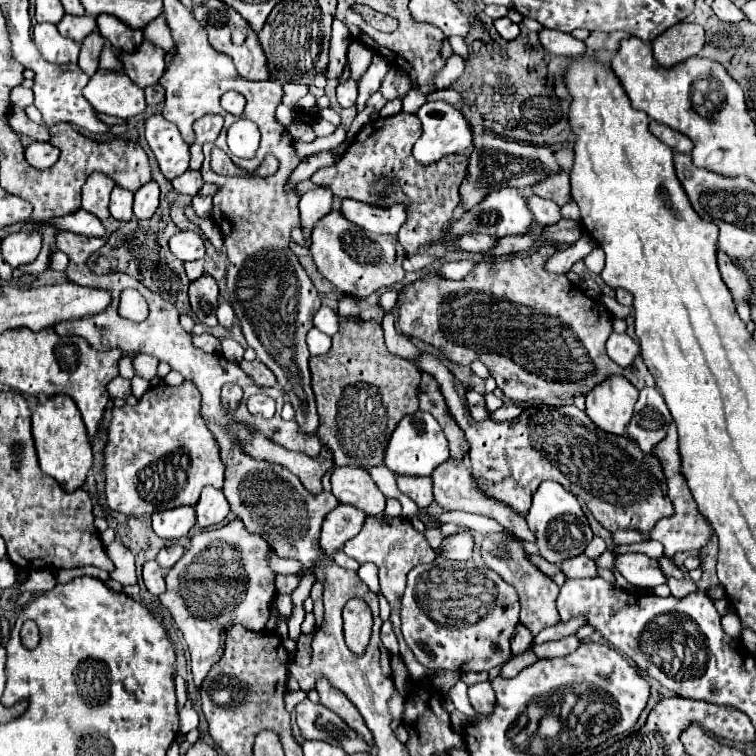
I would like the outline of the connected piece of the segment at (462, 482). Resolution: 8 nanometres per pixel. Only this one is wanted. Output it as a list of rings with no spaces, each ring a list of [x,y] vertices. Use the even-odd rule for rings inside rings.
[[[448,459],[440,467],[434,469],[432,479],[434,500],[443,509],[447,511],[470,511],[470,513],[478,513],[478,515],[490,517],[490,519],[498,521],[502,527],[506,527],[508,531],[514,531],[514,535],[518,539],[534,543],[534,533],[528,529],[524,513],[510,511],[510,507],[506,507],[506,503],[496,503],[496,499],[490,499],[484,491],[478,489],[476,479],[472,477],[472,471],[470,471],[470,461],[458,463],[458,461]]]

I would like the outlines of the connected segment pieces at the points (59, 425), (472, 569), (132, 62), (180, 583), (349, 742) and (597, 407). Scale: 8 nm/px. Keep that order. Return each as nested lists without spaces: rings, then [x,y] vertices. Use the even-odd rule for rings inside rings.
[[[54,395],[42,403],[36,403],[32,411],[32,435],[38,451],[40,469],[46,475],[54,477],[66,491],[80,489],[86,481],[88,469],[92,467],[92,451],[86,427],[74,399],[66,395]]]
[[[440,561],[434,565],[418,565],[408,573],[408,585],[402,595],[402,635],[412,649],[418,663],[426,669],[462,671],[468,663],[470,671],[490,671],[510,659],[510,637],[520,615],[520,599],[512,585],[508,585],[496,571],[480,565]]]
[[[142,41],[142,45],[134,53],[118,51],[118,59],[124,65],[124,73],[142,89],[160,81],[166,69],[166,51],[152,45],[150,41]]]
[[[240,519],[214,529],[198,533],[190,539],[190,549],[166,573],[166,593],[158,599],[172,613],[176,625],[184,633],[190,649],[190,665],[194,683],[200,689],[210,667],[220,661],[224,653],[226,631],[232,625],[244,625],[250,631],[262,631],[270,605],[276,597],[274,577],[268,557],[274,553],[262,535],[250,535]]]
[[[304,699],[300,705],[296,705],[296,723],[304,739],[328,741],[342,747],[348,755],[358,751],[372,751],[364,743],[364,739],[358,737],[356,731],[346,727],[346,723],[336,713],[320,703],[312,703],[310,699]]]
[[[610,377],[586,395],[586,415],[596,427],[612,435],[624,435],[634,413],[638,391],[624,377]]]

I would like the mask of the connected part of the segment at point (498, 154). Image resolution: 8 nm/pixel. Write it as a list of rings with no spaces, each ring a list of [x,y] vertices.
[[[474,133],[474,149],[468,165],[468,175],[460,185],[460,199],[464,211],[478,205],[490,191],[502,187],[516,187],[516,189],[530,189],[532,185],[540,183],[550,173],[556,173],[560,167],[554,161],[554,153],[548,147],[534,147],[528,143],[506,141],[492,133]]]

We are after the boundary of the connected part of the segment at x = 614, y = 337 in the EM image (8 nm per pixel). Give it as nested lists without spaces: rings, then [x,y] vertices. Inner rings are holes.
[[[612,333],[608,343],[606,343],[606,351],[608,351],[608,357],[618,363],[620,367],[630,367],[634,363],[634,359],[640,355],[640,347],[638,343],[626,335],[626,333]]]

